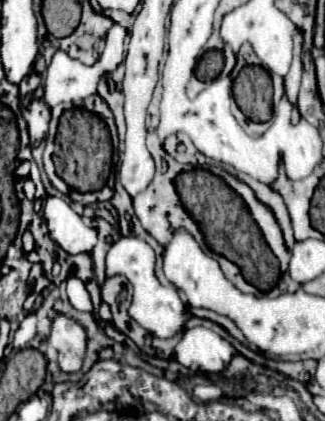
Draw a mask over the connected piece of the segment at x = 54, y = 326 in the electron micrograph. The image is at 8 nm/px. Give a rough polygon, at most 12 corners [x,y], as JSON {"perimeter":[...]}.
{"perimeter":[[59,313],[49,343],[63,371],[81,369],[87,333],[81,323]]}

